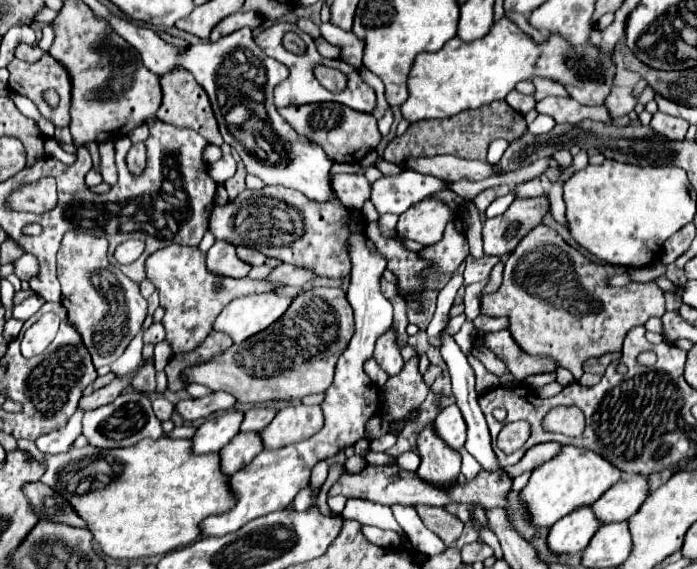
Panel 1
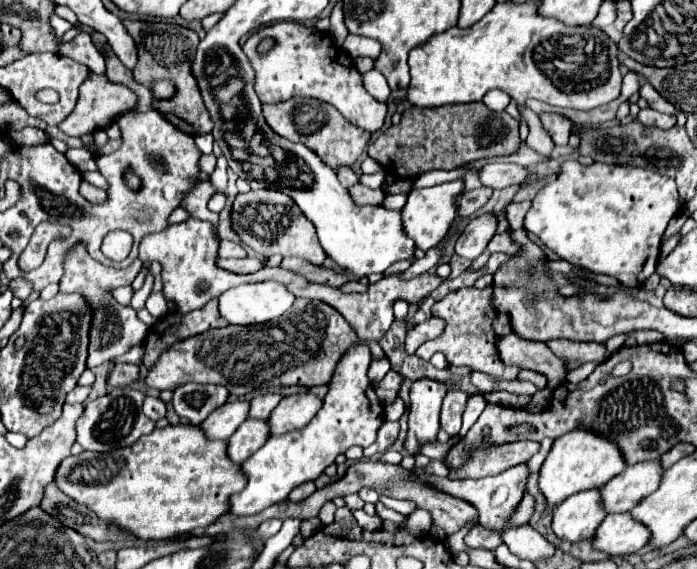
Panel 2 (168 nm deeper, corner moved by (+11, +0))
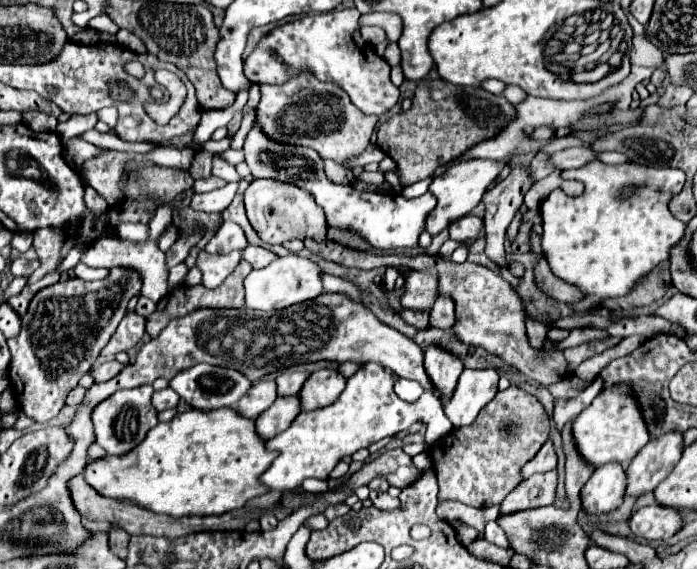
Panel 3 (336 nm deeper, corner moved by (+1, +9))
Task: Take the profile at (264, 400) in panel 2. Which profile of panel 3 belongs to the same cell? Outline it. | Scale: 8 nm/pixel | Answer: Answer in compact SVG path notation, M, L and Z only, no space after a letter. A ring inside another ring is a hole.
M290 372L290 374L278 376L276 378L278 396L296 396L306 378L308 378L308 374L304 374L304 372Z

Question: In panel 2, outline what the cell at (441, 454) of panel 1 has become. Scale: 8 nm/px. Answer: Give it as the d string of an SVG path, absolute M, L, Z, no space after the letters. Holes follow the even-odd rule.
M418 379L410 387L410 415L408 415L408 437L406 449L414 455L418 453L418 445L436 439L436 431L440 429L440 405L444 395L448 393L446 383L436 379Z

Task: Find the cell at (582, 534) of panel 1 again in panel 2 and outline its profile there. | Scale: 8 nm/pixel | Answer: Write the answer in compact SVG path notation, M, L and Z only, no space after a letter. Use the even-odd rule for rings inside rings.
M600 489L580 491L580 495L572 495L572 499L564 499L556 507L552 529L560 539L582 541L596 533L606 515L600 505Z

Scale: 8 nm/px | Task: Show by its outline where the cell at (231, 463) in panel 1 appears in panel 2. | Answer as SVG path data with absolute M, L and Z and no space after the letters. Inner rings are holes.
M246 419L238 431L228 439L228 455L234 463L244 463L248 455L252 455L260 445L264 445L270 437L268 421L262 419Z

